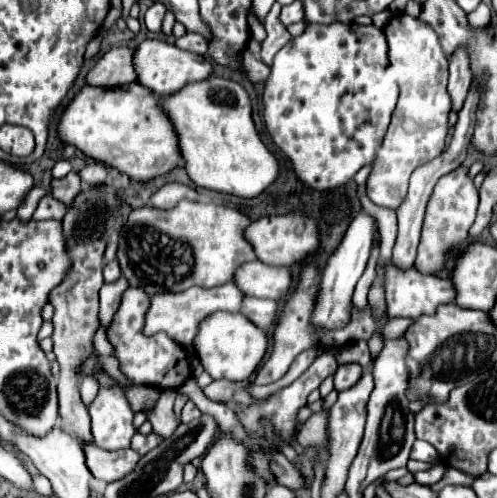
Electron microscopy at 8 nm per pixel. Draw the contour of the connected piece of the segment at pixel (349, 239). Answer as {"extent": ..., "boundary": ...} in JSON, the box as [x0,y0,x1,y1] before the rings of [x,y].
{"extent":[314,211,376,329],"boundary":[[[364,211],[358,213],[354,217],[354,221],[350,223],[350,227],[346,229],[340,245],[330,255],[326,269],[324,269],[324,275],[322,275],[320,293],[318,293],[318,301],[316,301],[316,309],[314,309],[314,325],[316,327],[334,329],[334,327],[342,327],[350,319],[352,293],[354,293],[354,287],[356,287],[360,275],[366,269],[366,263],[370,257],[370,247],[374,241],[374,233],[376,233],[376,219]]]}

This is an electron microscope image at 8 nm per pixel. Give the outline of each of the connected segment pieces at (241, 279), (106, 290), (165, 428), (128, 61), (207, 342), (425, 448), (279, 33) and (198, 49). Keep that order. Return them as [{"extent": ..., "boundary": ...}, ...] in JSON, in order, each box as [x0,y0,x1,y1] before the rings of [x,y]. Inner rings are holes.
[{"extent":[232,261,292,301],"boundary":[[[260,261],[242,263],[236,269],[232,281],[246,297],[262,297],[274,301],[288,295],[292,285],[290,271],[286,267],[270,267]]]},{"extent":[98,277,128,331],"boundary":[[[120,277],[118,281],[108,283],[108,285],[104,285],[100,289],[100,297],[102,299],[100,299],[100,315],[98,315],[98,319],[100,319],[100,325],[104,327],[104,331],[108,331],[110,323],[112,323],[112,317],[114,317],[114,313],[120,307],[120,297],[122,297],[122,293],[126,289],[128,287],[126,287],[126,279],[124,277]]]},{"extent":[144,389,180,439],"boundary":[[[170,389],[170,391],[162,391],[158,401],[154,403],[152,411],[150,413],[144,413],[148,417],[148,421],[152,423],[154,431],[158,435],[162,435],[164,439],[170,437],[170,433],[174,433],[174,429],[180,425],[178,421],[178,415],[174,415],[172,411],[172,405],[174,405],[174,399],[176,399],[178,391]]]},{"extent":[86,47,136,87],"boundary":[[[112,47],[86,73],[88,85],[96,87],[116,87],[136,79],[136,71],[132,67],[132,49],[128,47]]]},{"extent":[194,313,268,381],"boundary":[[[214,313],[208,315],[200,325],[194,337],[194,351],[212,379],[226,379],[226,381],[246,381],[252,371],[260,365],[260,359],[266,353],[268,337],[260,331],[254,323],[250,323],[242,313]]]},{"extent":[410,441,439,464],"boundary":[[[415,441],[410,453],[410,459],[435,464],[439,461],[439,455],[436,449],[426,441]]]},{"extent":[262,2,292,66],"boundary":[[[275,2],[268,13],[268,17],[266,17],[266,23],[264,23],[268,37],[262,43],[262,60],[269,66],[272,65],[276,53],[292,39],[288,30],[279,21],[281,9],[282,6]]]},{"extent":[176,33,208,55],"boundary":[[[186,33],[182,35],[180,39],[176,39],[176,47],[180,49],[188,49],[192,53],[198,53],[198,55],[204,55],[208,51],[208,41],[200,35],[200,33]]]}]

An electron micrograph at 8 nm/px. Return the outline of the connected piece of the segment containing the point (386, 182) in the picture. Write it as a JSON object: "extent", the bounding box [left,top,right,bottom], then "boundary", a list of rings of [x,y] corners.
{"extent":[366,15,450,209],"boundary":[[[394,15],[384,27],[384,35],[390,47],[390,61],[394,67],[400,67],[400,99],[392,113],[388,133],[378,149],[378,157],[366,183],[366,193],[376,205],[398,209],[398,203],[406,197],[412,171],[430,159],[436,159],[444,149],[450,113],[450,95],[446,91],[448,61],[442,55],[442,47],[438,47],[438,37],[434,31],[430,31],[430,27],[416,17]]]}

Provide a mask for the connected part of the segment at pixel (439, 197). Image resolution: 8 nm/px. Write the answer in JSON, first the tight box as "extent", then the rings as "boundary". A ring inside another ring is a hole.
{"extent":[414,167,478,273],"boundary":[[[464,167],[454,169],[452,173],[444,175],[436,183],[434,193],[432,193],[430,203],[428,203],[428,209],[426,209],[426,219],[424,219],[424,227],[422,227],[422,239],[420,239],[418,257],[416,257],[416,263],[414,263],[418,271],[434,273],[438,269],[446,269],[446,265],[452,259],[450,249],[454,245],[466,243],[466,239],[468,239],[468,229],[474,223],[476,207],[478,207],[478,191],[476,191],[474,183],[468,177],[468,171]]]}

